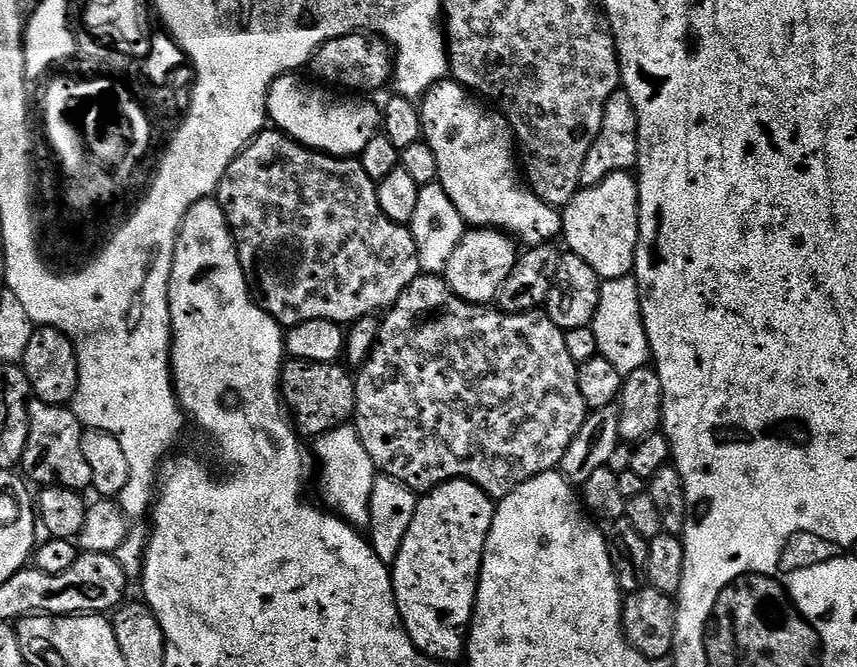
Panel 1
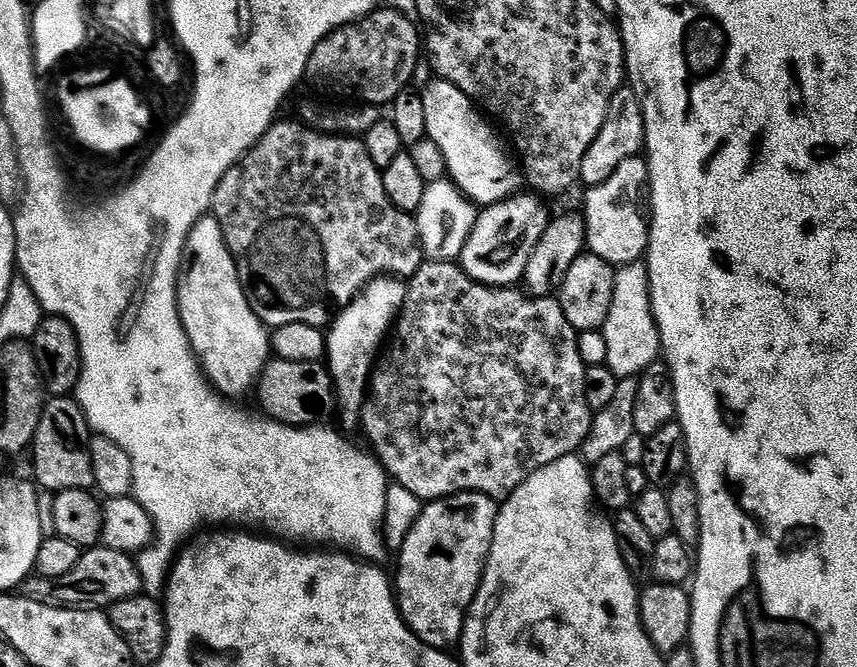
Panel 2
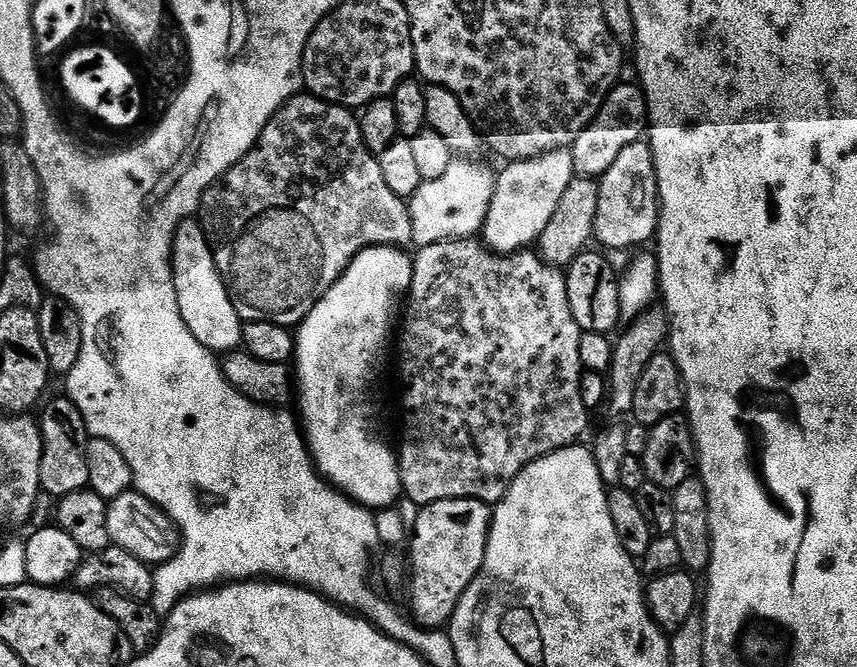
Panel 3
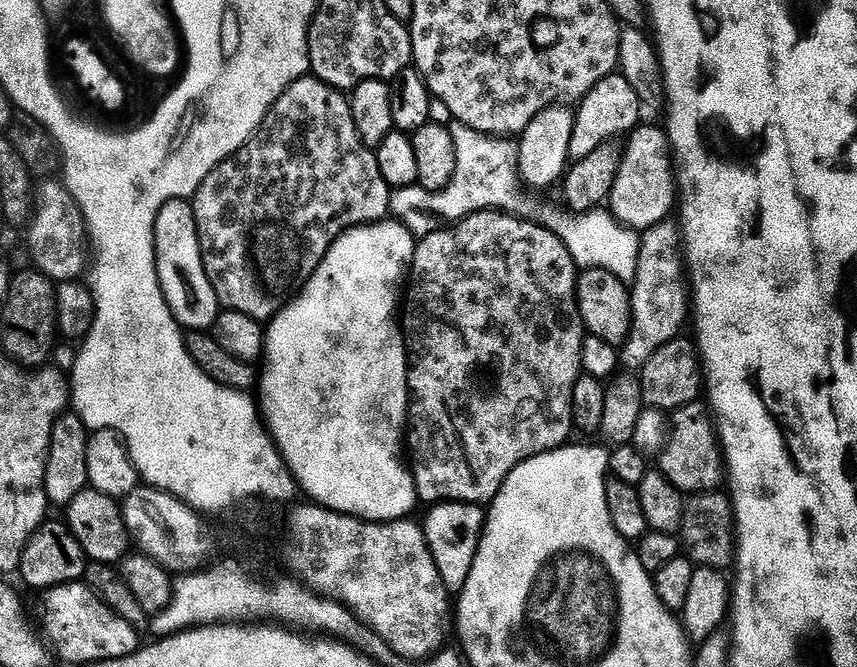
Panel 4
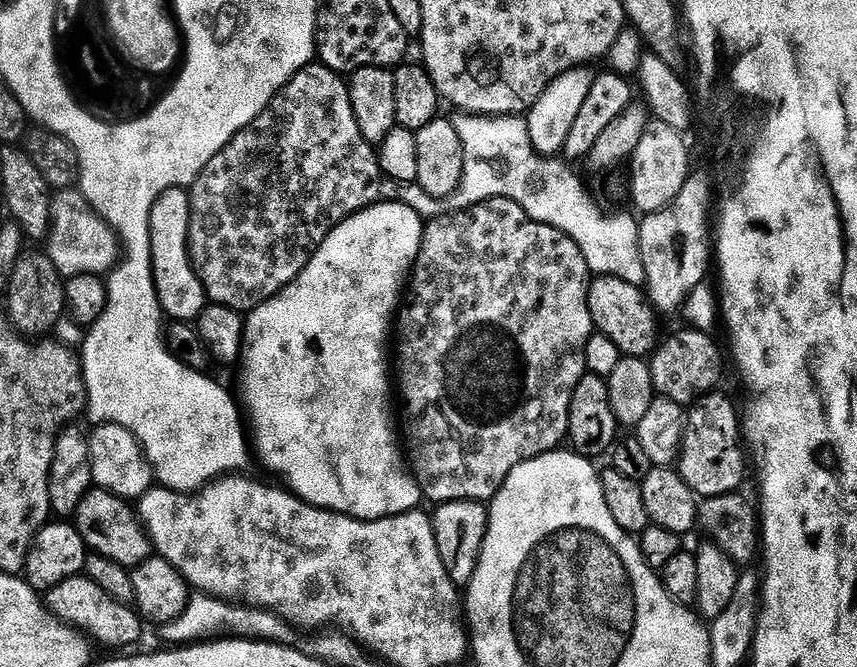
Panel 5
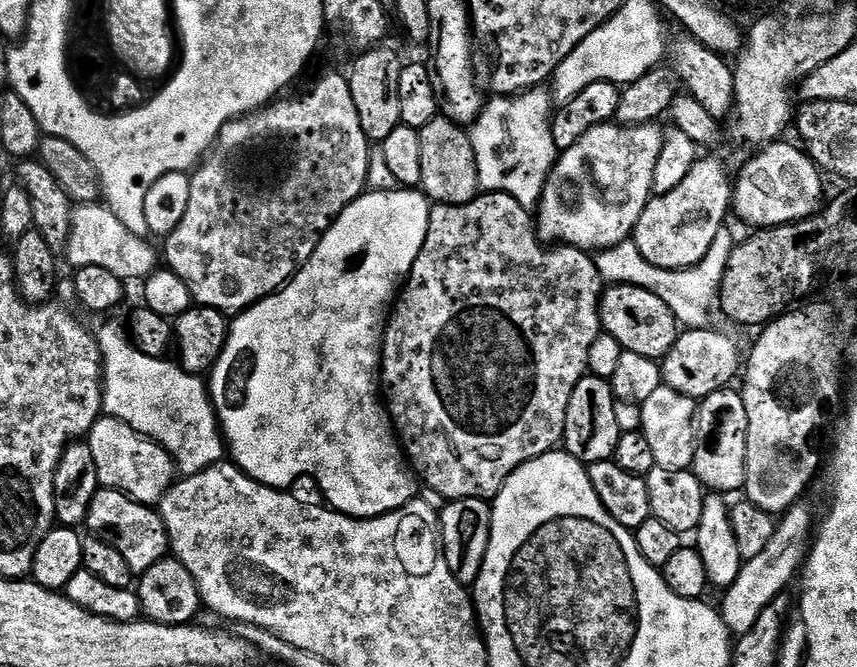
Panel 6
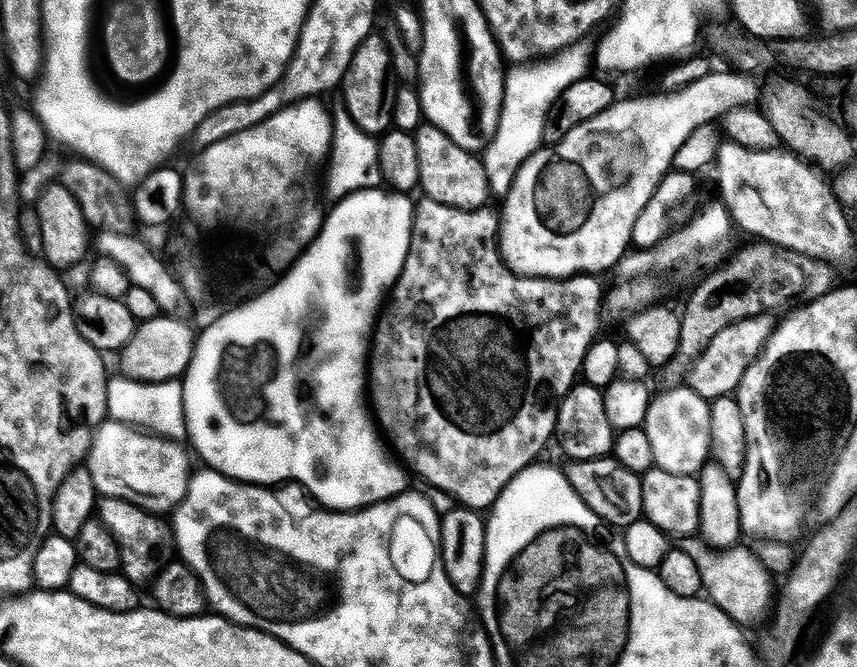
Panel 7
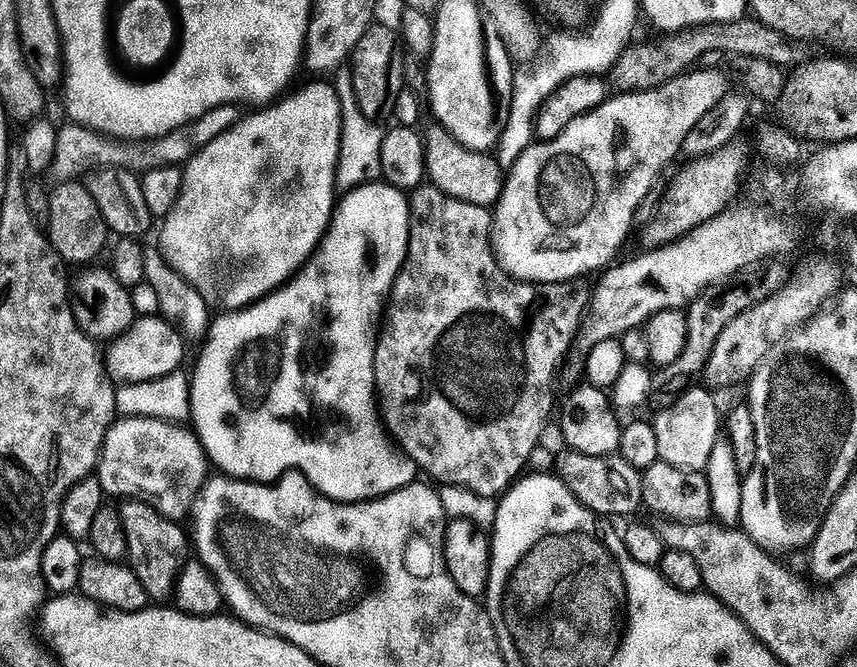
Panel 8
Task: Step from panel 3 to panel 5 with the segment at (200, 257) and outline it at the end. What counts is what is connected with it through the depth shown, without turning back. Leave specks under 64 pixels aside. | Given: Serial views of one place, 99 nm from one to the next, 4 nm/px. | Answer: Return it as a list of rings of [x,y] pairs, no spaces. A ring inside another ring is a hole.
[[[171,187],[159,196],[150,214],[152,276],[163,313],[178,322],[195,321],[207,308],[201,280],[193,270],[188,252],[189,198],[187,189]]]

